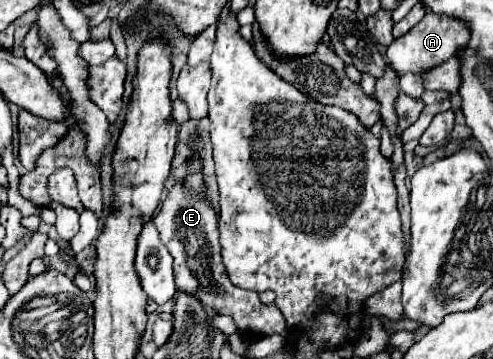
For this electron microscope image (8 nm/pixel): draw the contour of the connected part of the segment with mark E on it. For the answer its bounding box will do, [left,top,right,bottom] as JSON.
[154,159,288,339]

